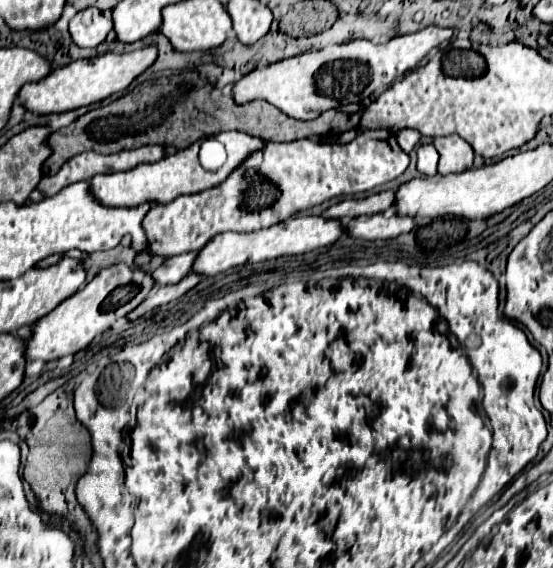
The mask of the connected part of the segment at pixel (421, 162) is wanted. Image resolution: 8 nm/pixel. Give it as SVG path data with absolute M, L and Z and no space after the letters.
M421 143L417 147L417 169L423 175L437 175L437 149L431 143Z

